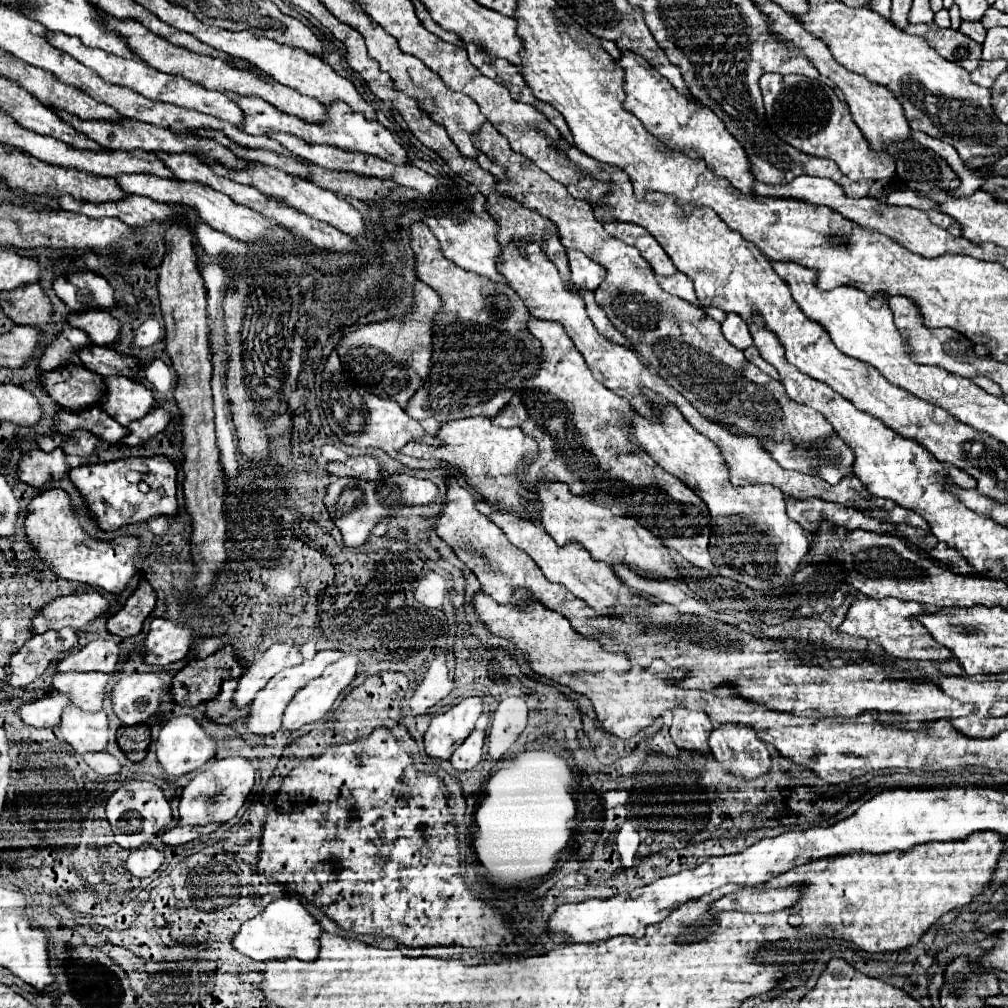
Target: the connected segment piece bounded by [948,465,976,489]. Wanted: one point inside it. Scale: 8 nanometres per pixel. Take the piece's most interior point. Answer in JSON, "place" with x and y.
{"place":[958,476]}

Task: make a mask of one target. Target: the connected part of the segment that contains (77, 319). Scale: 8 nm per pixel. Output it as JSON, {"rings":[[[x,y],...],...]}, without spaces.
{"rings":[[[94,309],[94,313],[72,313],[68,323],[84,333],[90,333],[90,341],[100,347],[110,347],[120,337],[120,321],[108,311]]]}

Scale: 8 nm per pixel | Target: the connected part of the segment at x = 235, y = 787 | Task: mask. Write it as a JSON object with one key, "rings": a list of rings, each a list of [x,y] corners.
{"rings":[[[226,757],[214,761],[206,771],[198,773],[184,787],[180,797],[180,823],[182,825],[206,825],[210,821],[228,821],[244,805],[254,785],[254,765],[246,757]]]}

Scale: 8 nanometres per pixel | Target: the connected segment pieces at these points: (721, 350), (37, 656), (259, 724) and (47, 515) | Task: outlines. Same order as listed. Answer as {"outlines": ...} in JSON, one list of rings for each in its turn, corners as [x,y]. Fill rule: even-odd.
{"outlines":[[[[490,123],[478,131],[474,145],[506,169],[508,179],[498,181],[498,191],[506,195],[510,193],[516,201],[526,203],[542,217],[554,221],[566,249],[576,247],[606,269],[606,279],[594,291],[596,303],[606,311],[612,325],[626,335],[640,357],[648,361],[650,367],[668,385],[680,391],[704,417],[776,443],[790,439],[796,445],[814,445],[834,435],[832,425],[818,411],[792,401],[780,381],[762,373],[744,357],[740,349],[730,345],[722,335],[718,321],[708,317],[698,305],[666,293],[658,285],[650,263],[640,257],[638,249],[610,237],[604,231],[602,223],[594,217],[590,203],[574,199],[560,181],[554,181],[548,173],[538,169],[532,159],[512,151],[506,137],[500,135]],[[752,427],[776,431],[766,433]]],[[[74,629],[46,631],[42,635],[34,635],[18,653],[12,655],[8,683],[12,687],[30,685],[44,675],[52,661],[58,661],[62,653],[74,649],[76,641],[78,635]]],[[[324,649],[324,651],[318,651],[318,653],[314,655],[314,659],[304,661],[304,663],[300,663],[300,665],[296,665],[296,667],[288,667],[288,669],[280,671],[278,675],[274,675],[274,677],[268,681],[268,685],[266,685],[262,691],[258,691],[256,699],[252,701],[250,715],[246,717],[246,727],[248,727],[252,733],[256,733],[256,735],[272,735],[272,733],[276,733],[276,731],[282,727],[282,715],[284,715],[284,709],[288,707],[290,699],[292,699],[308,681],[320,677],[322,671],[326,669],[326,665],[338,661],[340,657],[344,657],[344,651]]],[[[50,489],[34,501],[30,501],[30,511],[24,521],[28,541],[40,553],[40,557],[52,567],[54,573],[70,581],[82,581],[106,589],[108,593],[122,593],[130,579],[138,571],[138,537],[116,537],[114,541],[98,541],[88,535],[80,525],[80,515],[72,507],[70,495],[62,489]]]]}

